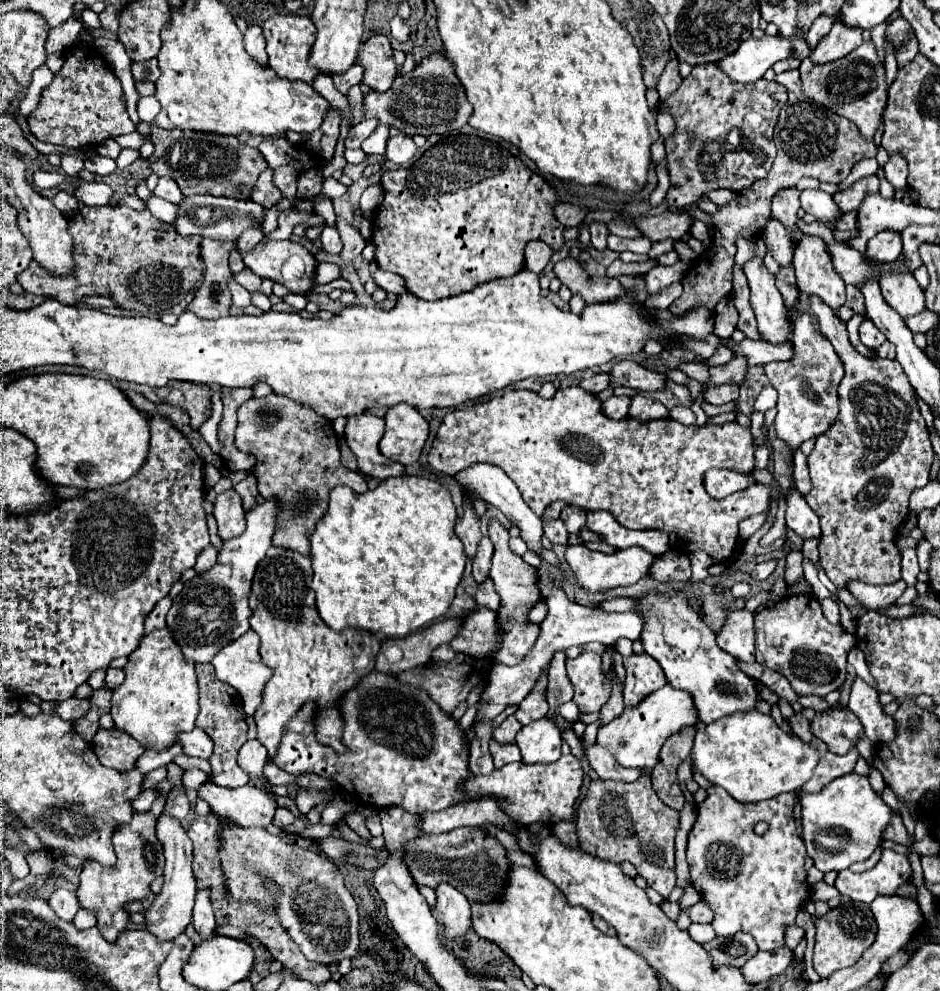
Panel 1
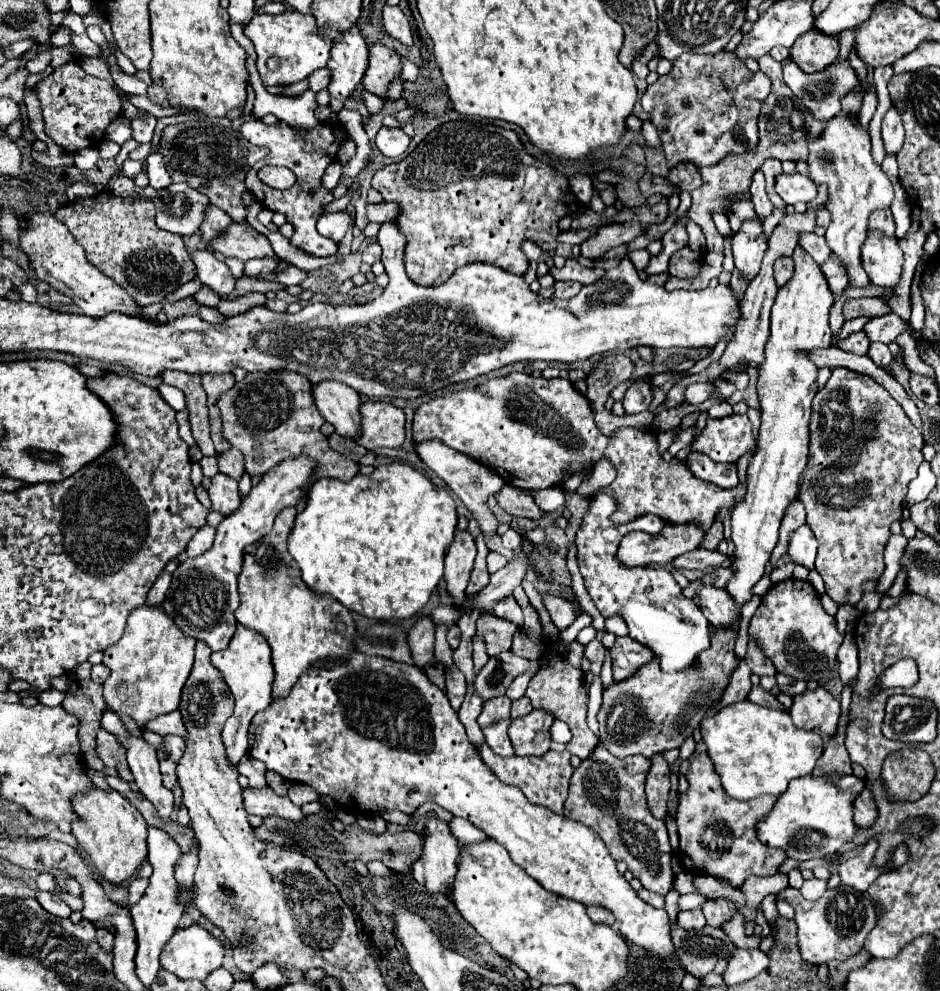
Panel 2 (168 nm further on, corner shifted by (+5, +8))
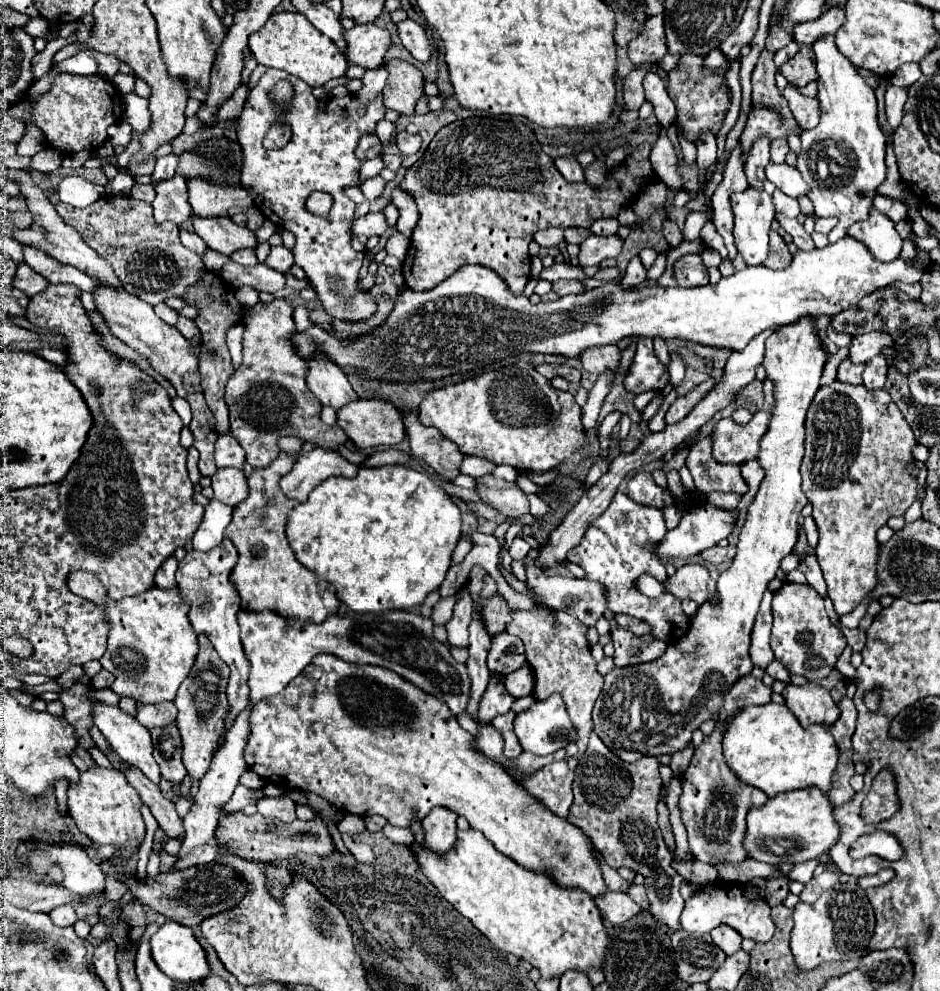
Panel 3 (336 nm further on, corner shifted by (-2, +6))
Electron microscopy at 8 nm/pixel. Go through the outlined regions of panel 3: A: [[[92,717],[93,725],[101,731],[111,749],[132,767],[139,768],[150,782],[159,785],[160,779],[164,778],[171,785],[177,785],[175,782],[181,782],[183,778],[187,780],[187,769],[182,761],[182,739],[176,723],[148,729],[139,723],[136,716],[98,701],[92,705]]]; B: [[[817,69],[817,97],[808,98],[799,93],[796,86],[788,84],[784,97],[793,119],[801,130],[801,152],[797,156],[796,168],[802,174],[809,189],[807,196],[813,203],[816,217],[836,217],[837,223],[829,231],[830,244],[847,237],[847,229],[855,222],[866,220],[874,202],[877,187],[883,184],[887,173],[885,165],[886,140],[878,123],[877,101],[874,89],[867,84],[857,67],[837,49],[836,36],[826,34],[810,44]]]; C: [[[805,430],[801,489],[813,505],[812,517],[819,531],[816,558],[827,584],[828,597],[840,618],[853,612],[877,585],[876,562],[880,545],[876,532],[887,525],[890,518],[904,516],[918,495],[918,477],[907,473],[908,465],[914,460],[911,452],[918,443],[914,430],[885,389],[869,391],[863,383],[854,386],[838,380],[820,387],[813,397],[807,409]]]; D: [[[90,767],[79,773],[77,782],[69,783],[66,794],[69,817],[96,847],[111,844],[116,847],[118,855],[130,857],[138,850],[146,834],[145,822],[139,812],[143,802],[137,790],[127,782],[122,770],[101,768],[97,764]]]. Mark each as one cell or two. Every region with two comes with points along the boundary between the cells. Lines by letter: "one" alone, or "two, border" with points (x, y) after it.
A: two, border (149, 729), (152, 757), (159, 768), (161, 778)
B: two, border (817, 97), (818, 122), (812, 128), (804, 131)
C: one
D: one

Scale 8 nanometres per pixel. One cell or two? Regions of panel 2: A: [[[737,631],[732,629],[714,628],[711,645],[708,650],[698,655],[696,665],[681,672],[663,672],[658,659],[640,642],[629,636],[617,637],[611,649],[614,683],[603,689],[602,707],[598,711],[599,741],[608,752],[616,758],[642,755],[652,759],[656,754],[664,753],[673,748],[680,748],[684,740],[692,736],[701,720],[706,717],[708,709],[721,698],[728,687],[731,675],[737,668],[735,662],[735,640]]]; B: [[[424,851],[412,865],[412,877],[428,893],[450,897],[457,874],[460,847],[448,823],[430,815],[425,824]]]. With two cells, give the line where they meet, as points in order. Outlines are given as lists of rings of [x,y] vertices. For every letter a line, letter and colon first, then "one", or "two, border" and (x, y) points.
A: two, border (654, 657), (630, 678), (614, 683)
B: one

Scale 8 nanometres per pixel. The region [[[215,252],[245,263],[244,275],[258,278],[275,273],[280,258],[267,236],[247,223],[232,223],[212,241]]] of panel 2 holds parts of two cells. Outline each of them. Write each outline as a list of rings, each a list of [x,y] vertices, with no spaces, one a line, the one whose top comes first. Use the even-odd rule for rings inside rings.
[[[232,223],[212,241],[212,247],[215,252],[221,252],[227,258],[238,259],[243,263],[260,258],[272,258],[281,262],[267,236],[247,223]]]
[[[260,258],[248,260],[243,268],[244,275],[258,278],[275,273],[278,262],[272,258]]]

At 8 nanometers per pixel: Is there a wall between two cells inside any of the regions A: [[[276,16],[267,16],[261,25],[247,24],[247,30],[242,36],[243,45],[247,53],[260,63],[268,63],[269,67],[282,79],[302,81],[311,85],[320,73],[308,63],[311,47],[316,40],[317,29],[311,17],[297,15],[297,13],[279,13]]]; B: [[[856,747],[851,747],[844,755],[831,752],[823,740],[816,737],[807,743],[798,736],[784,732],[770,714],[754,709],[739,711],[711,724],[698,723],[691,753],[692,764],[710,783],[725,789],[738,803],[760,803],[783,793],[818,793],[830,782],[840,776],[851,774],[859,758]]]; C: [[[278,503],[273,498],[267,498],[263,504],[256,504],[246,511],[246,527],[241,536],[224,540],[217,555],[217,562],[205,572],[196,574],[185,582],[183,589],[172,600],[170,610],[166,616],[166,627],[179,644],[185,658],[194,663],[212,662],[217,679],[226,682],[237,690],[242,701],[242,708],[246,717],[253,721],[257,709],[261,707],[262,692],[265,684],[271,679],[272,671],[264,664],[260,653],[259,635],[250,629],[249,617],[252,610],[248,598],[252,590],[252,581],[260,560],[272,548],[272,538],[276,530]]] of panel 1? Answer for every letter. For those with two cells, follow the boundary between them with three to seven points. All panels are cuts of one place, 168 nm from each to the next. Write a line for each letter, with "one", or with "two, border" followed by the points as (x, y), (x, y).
A: two, border (261, 25), (262, 36), (265, 41), (264, 49), (268, 62)
B: two, border (809, 743), (818, 752), (819, 760), (810, 777), (800, 788), (801, 790)
C: two, border (249, 629), (231, 643), (225, 645), (212, 658), (212, 661)

